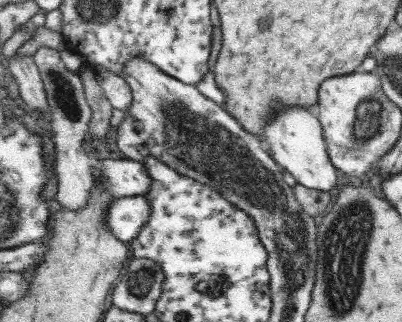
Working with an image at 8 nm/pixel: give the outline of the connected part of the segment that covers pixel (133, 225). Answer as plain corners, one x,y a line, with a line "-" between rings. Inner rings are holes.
145,196
124,197
113,200
106,223
119,240
132,242
140,235
151,215
152,206

